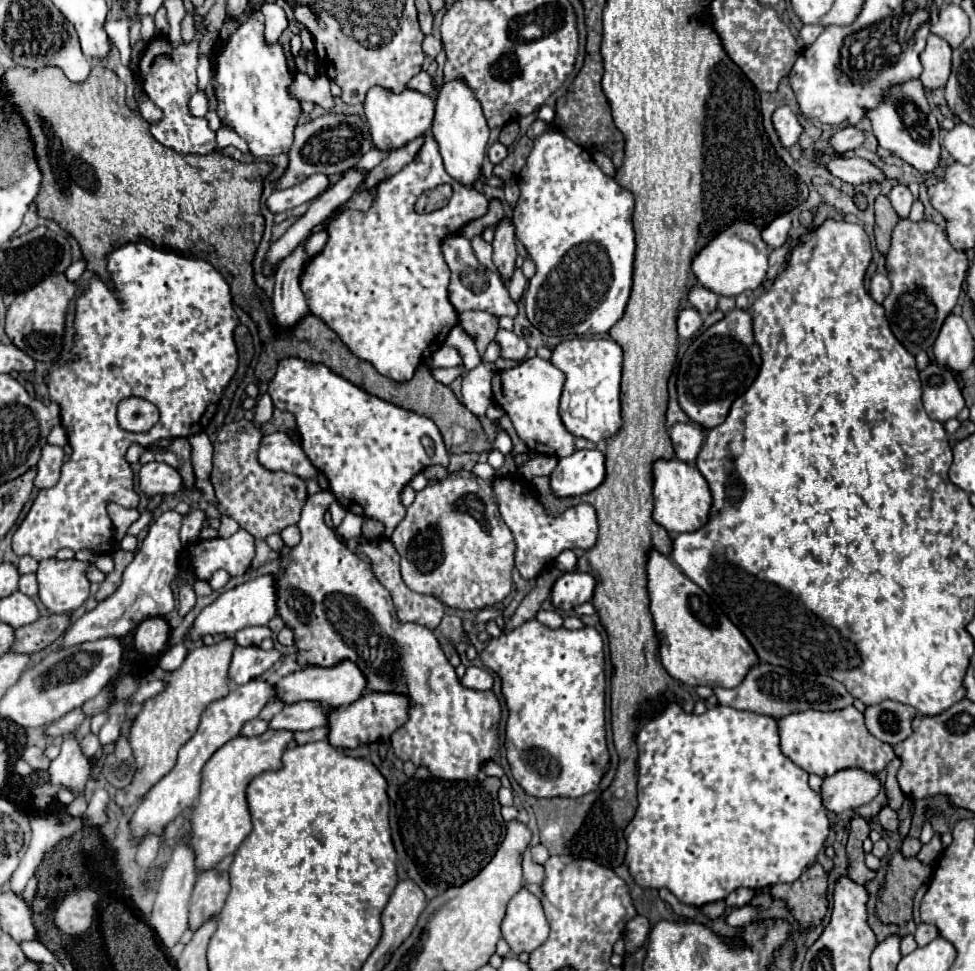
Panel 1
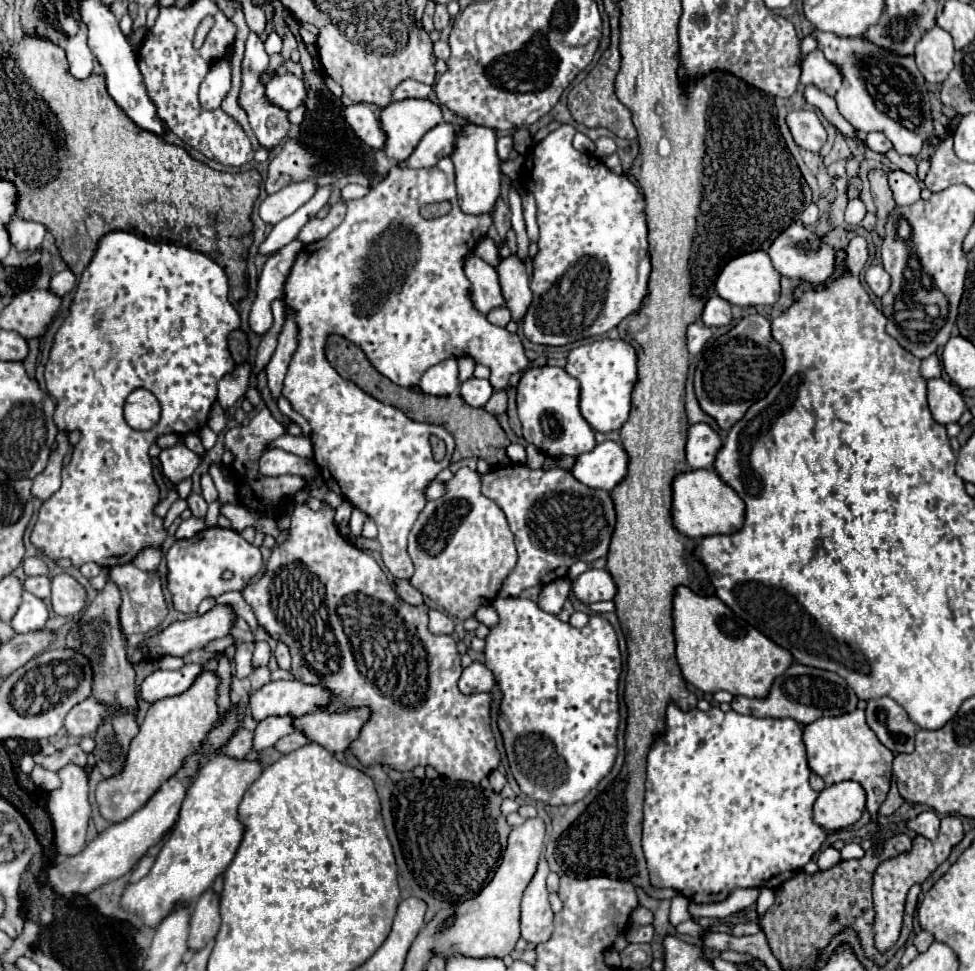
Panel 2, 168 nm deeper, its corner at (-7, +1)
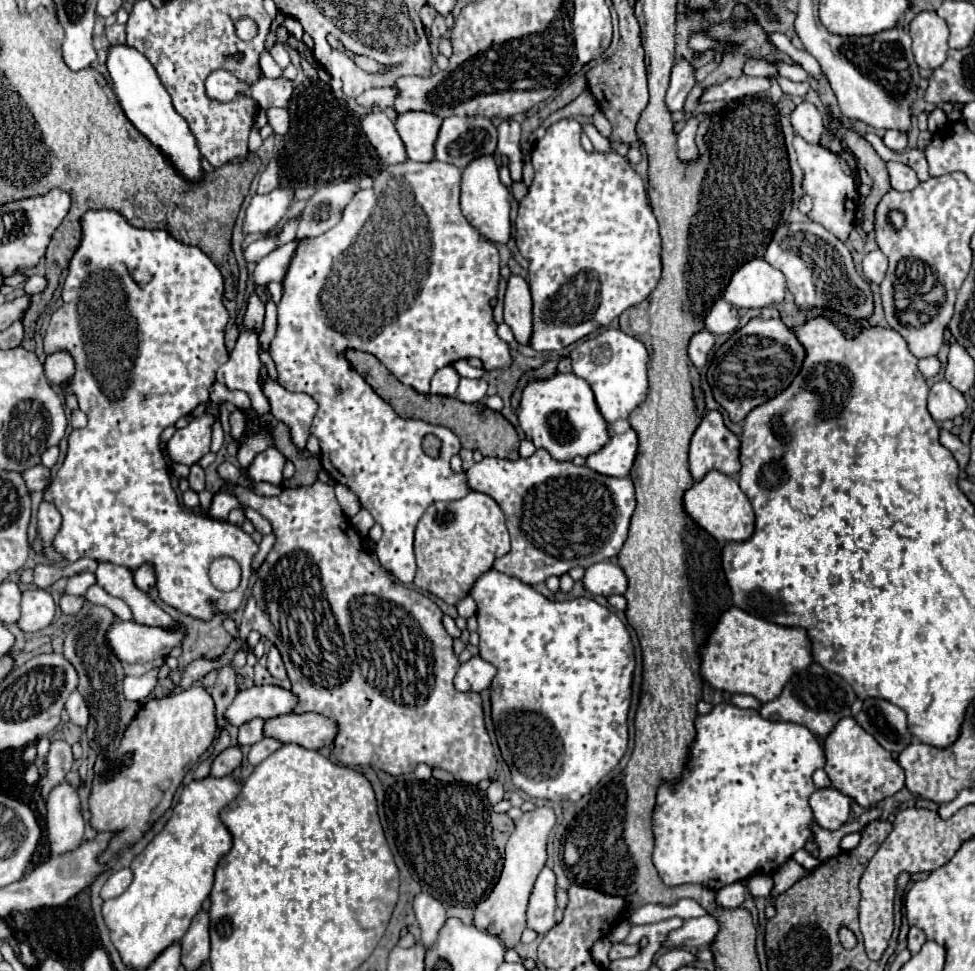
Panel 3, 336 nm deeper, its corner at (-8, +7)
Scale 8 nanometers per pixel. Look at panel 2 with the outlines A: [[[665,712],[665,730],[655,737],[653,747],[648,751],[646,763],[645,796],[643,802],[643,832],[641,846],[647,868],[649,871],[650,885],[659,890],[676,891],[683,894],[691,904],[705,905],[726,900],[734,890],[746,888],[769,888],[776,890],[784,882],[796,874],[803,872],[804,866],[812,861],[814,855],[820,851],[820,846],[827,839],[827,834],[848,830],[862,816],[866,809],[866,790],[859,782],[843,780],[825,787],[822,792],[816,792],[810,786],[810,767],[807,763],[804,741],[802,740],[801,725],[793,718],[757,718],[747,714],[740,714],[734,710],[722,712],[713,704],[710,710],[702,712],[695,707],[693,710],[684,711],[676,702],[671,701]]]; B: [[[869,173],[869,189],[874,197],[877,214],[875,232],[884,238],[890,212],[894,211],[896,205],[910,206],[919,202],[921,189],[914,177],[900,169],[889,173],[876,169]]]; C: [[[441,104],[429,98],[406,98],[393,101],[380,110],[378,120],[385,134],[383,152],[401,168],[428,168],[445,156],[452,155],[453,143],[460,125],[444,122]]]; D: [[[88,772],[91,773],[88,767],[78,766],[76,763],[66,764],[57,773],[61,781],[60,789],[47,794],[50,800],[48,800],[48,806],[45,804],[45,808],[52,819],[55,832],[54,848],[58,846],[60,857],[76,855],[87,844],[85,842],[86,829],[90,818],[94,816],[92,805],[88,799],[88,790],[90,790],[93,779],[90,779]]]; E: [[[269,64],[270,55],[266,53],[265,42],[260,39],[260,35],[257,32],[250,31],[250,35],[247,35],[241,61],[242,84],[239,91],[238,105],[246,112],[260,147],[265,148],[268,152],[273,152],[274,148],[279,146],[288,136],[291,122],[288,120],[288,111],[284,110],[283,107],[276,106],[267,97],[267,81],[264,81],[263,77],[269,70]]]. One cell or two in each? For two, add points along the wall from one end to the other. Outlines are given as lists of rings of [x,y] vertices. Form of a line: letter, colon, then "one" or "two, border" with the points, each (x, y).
A: two, border (819, 793), (813, 803), (812, 817), (827, 833)
B: two, border (887, 173), (888, 185), (896, 204)
C: two, border (442, 121), (434, 125), (419, 140), (409, 155), (398, 163)
D: one
E: one

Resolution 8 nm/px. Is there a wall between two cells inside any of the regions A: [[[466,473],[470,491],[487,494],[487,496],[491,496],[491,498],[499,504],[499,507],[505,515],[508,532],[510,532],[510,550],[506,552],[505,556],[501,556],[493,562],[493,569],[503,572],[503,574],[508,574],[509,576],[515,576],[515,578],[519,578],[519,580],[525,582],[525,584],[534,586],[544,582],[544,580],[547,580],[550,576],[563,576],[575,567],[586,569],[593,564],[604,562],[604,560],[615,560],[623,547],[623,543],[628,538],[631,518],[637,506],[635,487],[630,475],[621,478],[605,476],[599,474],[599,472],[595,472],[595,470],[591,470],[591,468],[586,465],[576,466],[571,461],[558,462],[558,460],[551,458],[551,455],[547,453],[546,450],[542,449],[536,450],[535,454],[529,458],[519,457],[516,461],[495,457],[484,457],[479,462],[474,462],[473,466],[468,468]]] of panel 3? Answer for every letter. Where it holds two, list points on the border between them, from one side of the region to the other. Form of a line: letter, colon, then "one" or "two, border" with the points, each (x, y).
A: one

